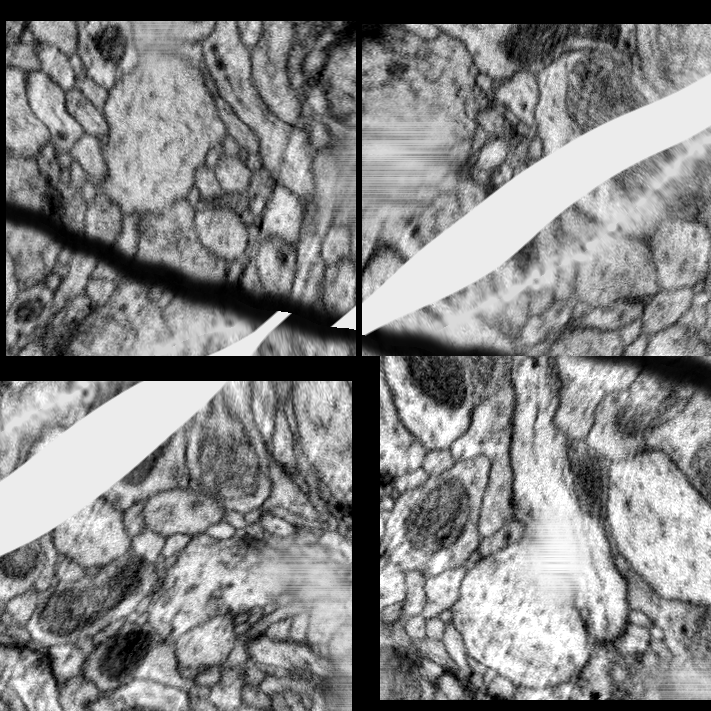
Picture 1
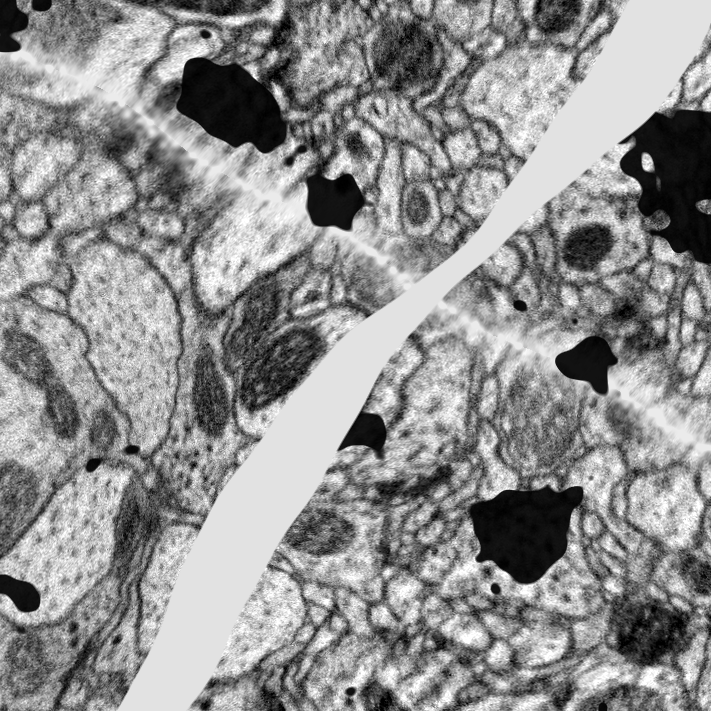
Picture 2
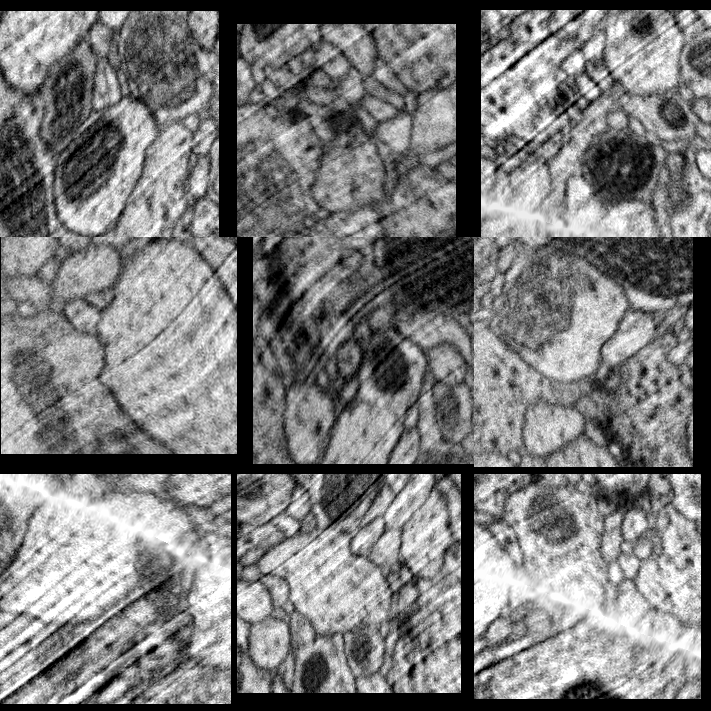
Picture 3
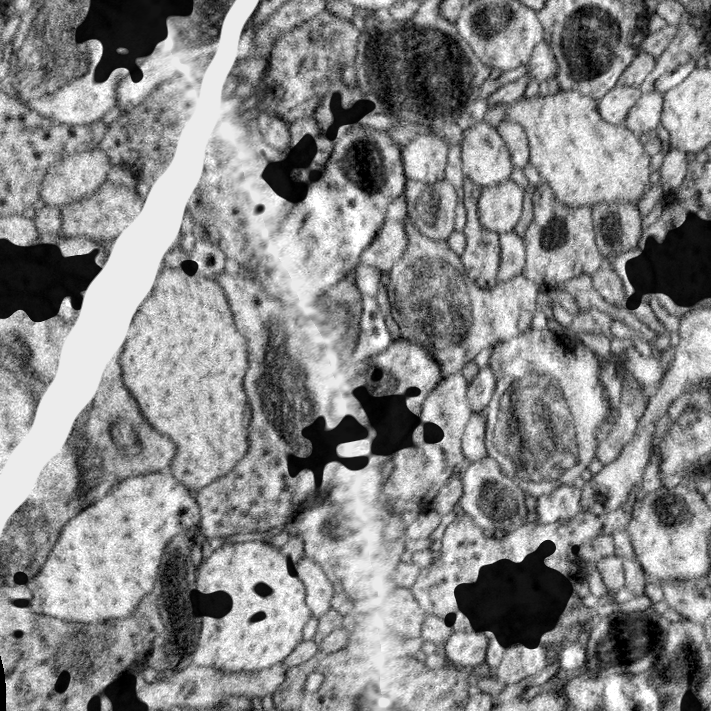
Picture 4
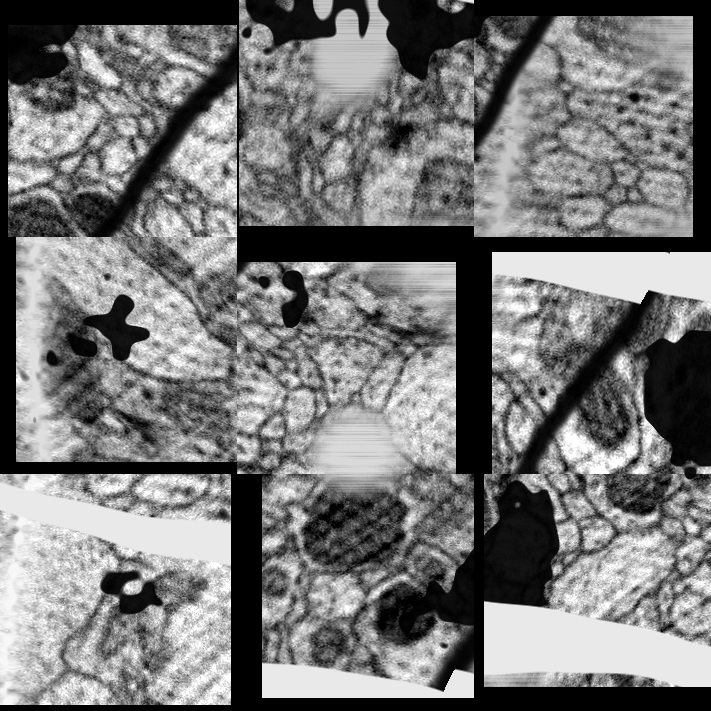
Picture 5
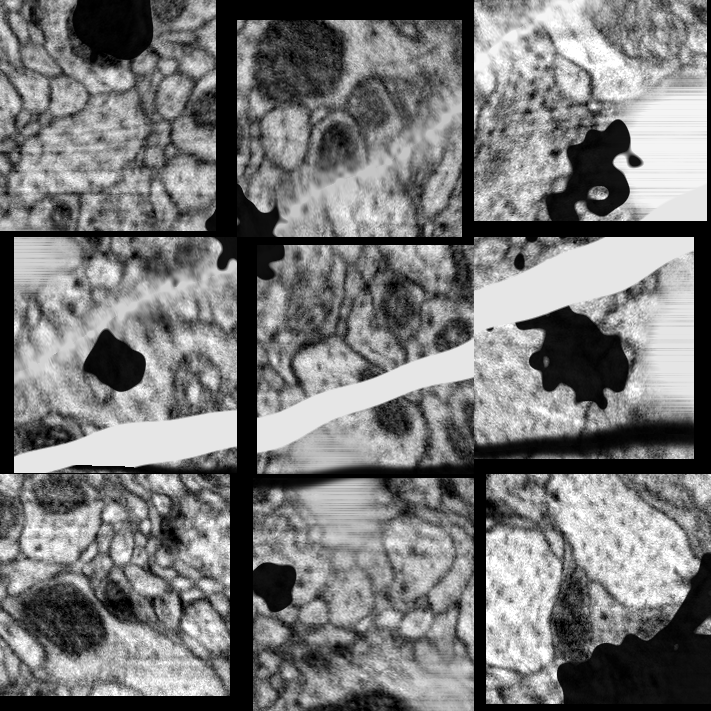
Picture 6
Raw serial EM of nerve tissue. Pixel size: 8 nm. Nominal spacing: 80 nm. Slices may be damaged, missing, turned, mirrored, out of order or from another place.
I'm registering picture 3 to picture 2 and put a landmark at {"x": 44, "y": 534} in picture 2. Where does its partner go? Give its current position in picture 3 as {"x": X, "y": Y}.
{"x": 41, "y": 549}

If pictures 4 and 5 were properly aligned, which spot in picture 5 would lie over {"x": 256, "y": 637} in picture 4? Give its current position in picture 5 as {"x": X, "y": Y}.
{"x": 432, "y": 437}

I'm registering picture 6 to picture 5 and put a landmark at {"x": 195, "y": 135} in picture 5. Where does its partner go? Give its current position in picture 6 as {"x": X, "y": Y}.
{"x": 221, "y": 538}

